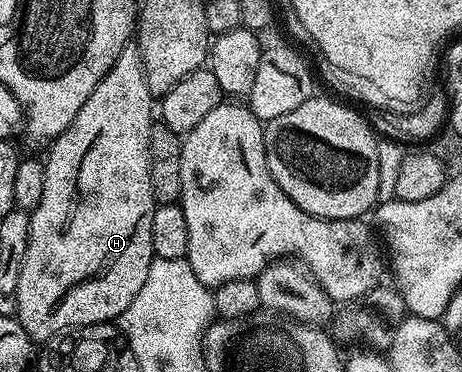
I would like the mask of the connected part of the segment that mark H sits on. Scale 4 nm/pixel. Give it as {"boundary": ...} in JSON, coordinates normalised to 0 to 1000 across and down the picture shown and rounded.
{"boundary":[[[294,113],[266,121],[266,142],[249,153],[249,175],[232,185],[223,218],[206,228],[206,250],[180,272],[180,293],[162,304],[162,325],[145,336],[132,363],[113,376],[115,398],[106,419],[95,419],[97,473],[93,476],[93,530],[84,530],[84,551],[63,570],[63,634],[58,637],[58,680],[50,691],[50,723],[41,734],[41,777],[37,780],[35,858],[74,917],[104,917],[152,884],[195,879],[208,868],[245,868],[292,809],[292,788],[310,777],[310,755],[318,755],[318,723],[327,723],[335,694],[327,659],[327,583],[344,554],[327,508],[327,347],[335,328],[335,261],[318,228],[318,196],[310,185],[310,153]]]}

